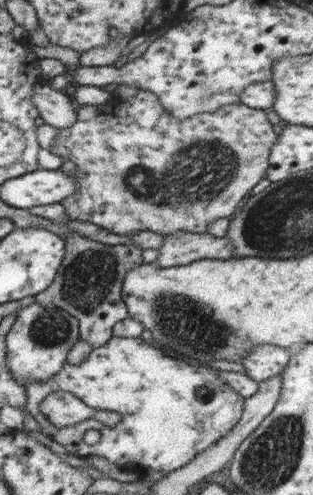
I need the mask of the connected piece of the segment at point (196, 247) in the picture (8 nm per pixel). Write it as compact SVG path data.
M184 231L164 235L164 244L158 248L158 267L185 266L202 259L232 259L234 245L230 239L214 237L209 233Z

